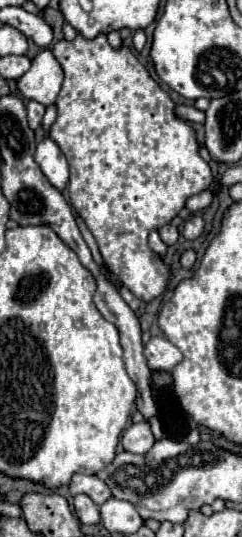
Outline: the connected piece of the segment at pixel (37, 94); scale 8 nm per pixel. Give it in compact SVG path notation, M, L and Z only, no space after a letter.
M43 49L33 59L31 69L17 81L19 91L27 99L35 99L43 105L53 105L63 83L63 69L49 49Z

